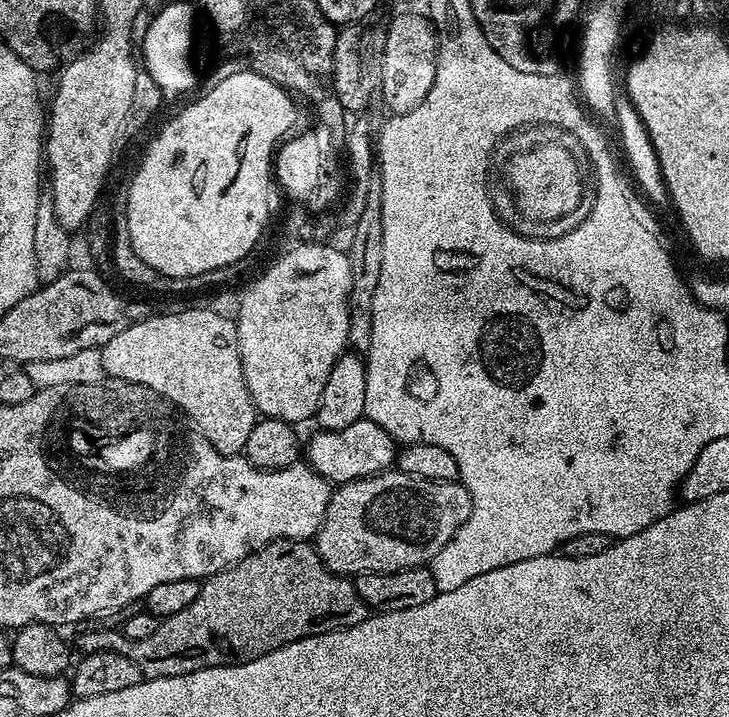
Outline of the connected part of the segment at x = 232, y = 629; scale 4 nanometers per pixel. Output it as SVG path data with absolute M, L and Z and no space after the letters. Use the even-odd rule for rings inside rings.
M275 540L265 546L259 548L257 552L252 552L246 558L242 558L236 564L232 564L226 570L215 572L212 576L207 577L201 583L198 590L198 598L194 598L194 602L190 602L190 606L186 610L178 610L178 614L170 614L163 617L158 626L158 630L154 630L154 634L150 634L150 638L138 638L131 640L126 638L123 631L116 630L111 632L108 628L96 628L93 632L84 632L77 638L76 644L81 648L81 653L90 652L117 652L126 658L130 658L130 662L134 662L134 666L138 666L138 670L148 678L153 676L181 676L182 674L190 674L194 670L202 670L203 668L217 668L223 664L241 664L247 660L258 658L262 654L270 654L270 650L278 650L278 646L286 646L290 642L298 642L302 638L310 638L314 634L326 634L333 632L339 628L349 628L350 626L358 626L358 622L367 620L370 610L362 602L362 598L358 598L358 590L355 583L349 577L342 576L338 572L331 572L324 563L320 561L319 554L316 553L315 547L307 540Z

